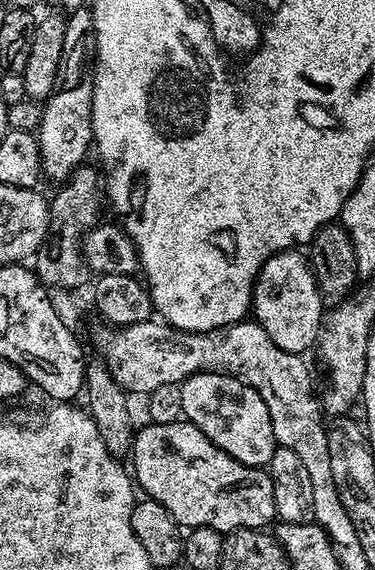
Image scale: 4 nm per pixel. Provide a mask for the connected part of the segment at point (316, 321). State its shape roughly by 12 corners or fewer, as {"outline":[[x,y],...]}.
{"outline":[[303,251],[256,277],[256,323],[282,350],[317,343],[326,309]]}

